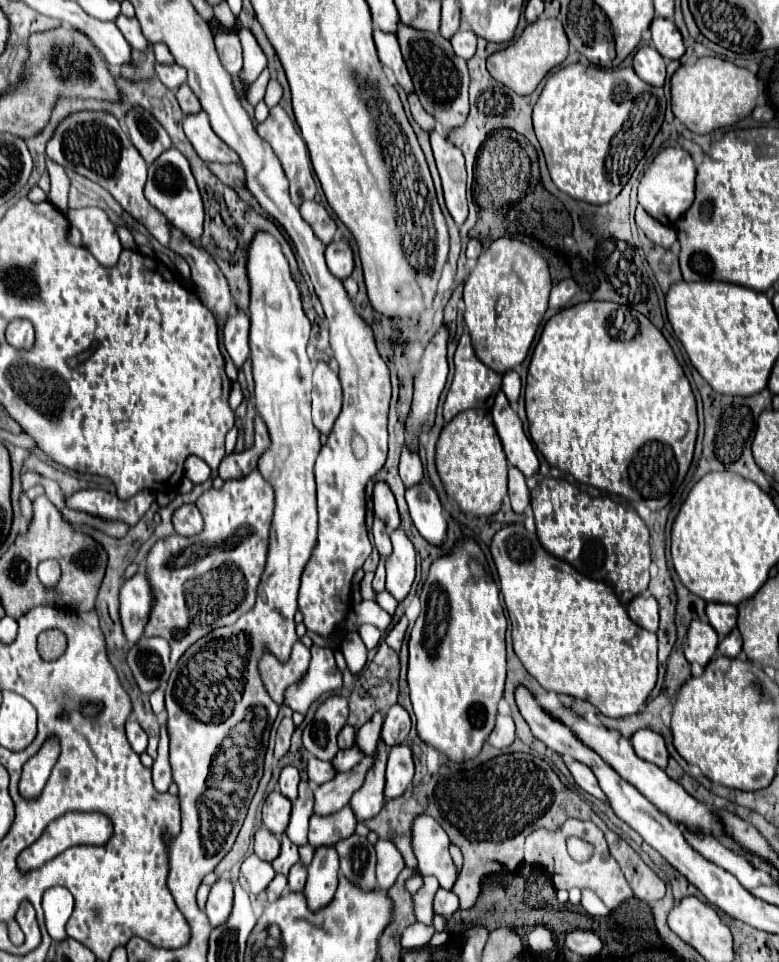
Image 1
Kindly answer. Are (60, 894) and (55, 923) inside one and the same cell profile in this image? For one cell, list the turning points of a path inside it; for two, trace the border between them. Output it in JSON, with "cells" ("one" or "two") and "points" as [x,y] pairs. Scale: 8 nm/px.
{"cells":"one","points":[[54,915]]}

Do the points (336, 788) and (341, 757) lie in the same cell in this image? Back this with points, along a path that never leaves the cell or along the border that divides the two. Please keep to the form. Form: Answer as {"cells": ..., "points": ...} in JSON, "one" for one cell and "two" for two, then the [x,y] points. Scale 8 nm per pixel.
{"cells":"two","points":[[338,772],[352,771],[353,767],[356,767],[359,763],[362,763],[362,760],[366,756]]}

